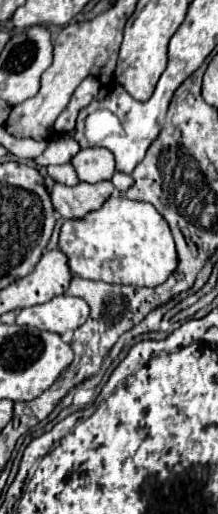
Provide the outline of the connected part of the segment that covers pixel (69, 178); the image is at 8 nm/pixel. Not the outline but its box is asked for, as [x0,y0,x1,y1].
[48,163,78,185]

